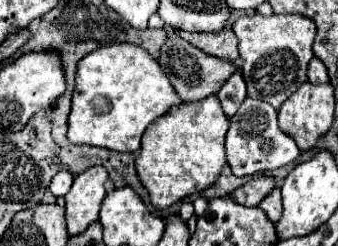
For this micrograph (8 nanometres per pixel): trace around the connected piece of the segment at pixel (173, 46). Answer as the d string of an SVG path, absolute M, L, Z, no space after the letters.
M164 26L166 30L166 42L160 48L160 56L158 56L158 64L164 70L164 74L168 76L168 80L172 82L174 90L178 92L178 96L184 102L194 102L200 98L206 98L210 94L218 94L218 90L222 88L222 84L228 80L228 76L236 70L236 66L232 62L220 60L216 56L210 56L202 50L198 50L196 46L192 46L190 42L182 40L178 30Z

